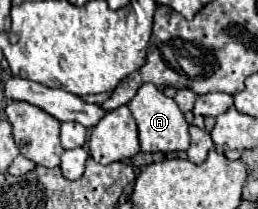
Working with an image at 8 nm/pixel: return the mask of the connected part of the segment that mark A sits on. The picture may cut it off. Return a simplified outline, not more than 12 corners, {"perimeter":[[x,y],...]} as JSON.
{"perimeter":[[154,84],[128,102],[142,152],[190,148],[188,122]]}

